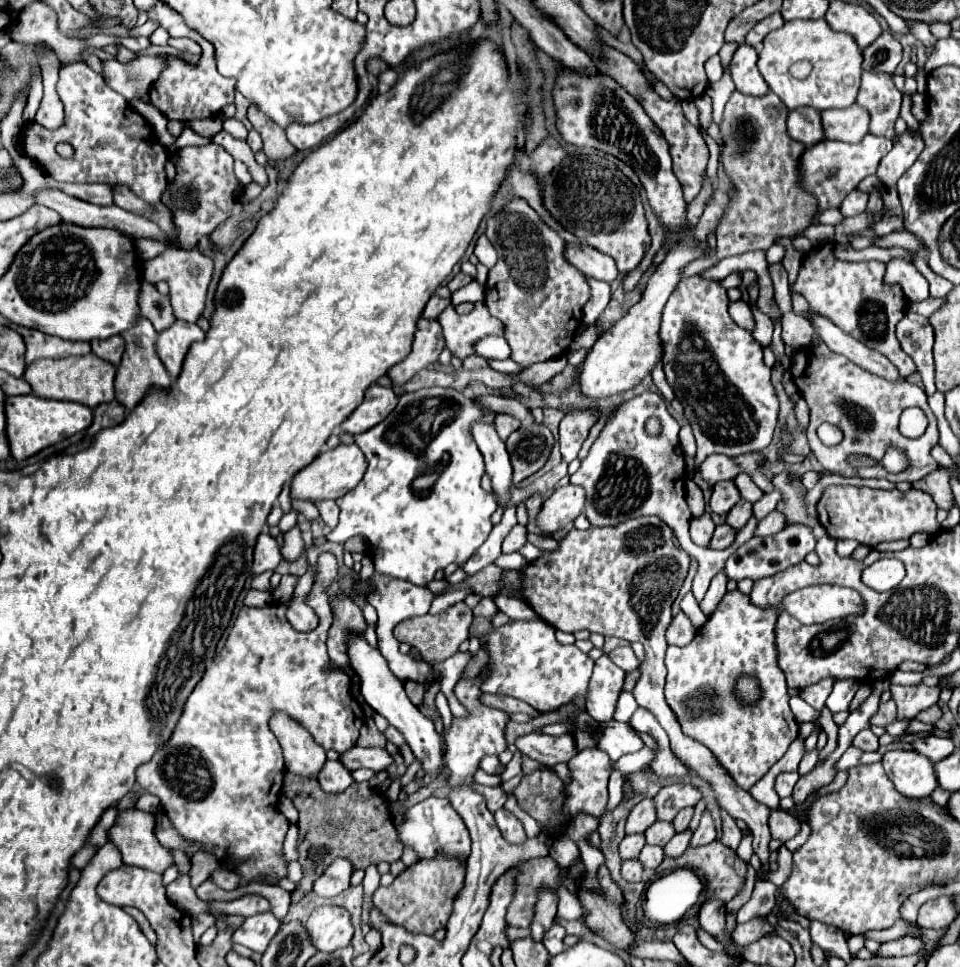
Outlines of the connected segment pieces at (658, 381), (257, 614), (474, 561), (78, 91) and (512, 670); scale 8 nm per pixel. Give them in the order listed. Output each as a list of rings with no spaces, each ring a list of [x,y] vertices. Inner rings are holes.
[[[662,361],[657,363],[651,376],[660,394],[668,403],[670,403],[675,398],[675,392],[673,392],[673,388],[669,386],[669,383],[666,380]]]
[[[321,554],[317,566],[317,580],[305,602],[317,610],[319,626],[313,632],[297,632],[285,618],[291,600],[271,602],[263,608],[243,606],[235,618],[223,650],[213,658],[213,662],[207,664],[203,678],[189,694],[171,738],[153,754],[149,762],[137,768],[137,782],[143,786],[143,790],[161,798],[165,814],[171,818],[173,826],[183,838],[203,842],[205,850],[217,858],[235,856],[245,860],[245,864],[237,866],[237,872],[243,876],[239,886],[245,886],[247,880],[261,874],[265,876],[267,884],[275,884],[275,878],[285,878],[283,838],[287,834],[289,822],[275,808],[285,778],[285,762],[279,742],[267,728],[269,718],[275,712],[285,712],[305,730],[309,730],[317,744],[339,754],[355,746],[359,730],[365,724],[365,714],[351,694],[349,676],[331,664],[325,646],[333,620],[327,592],[331,582],[337,578],[337,558],[333,554]]]
[[[507,506],[503,512],[503,518],[497,526],[493,526],[489,538],[485,540],[485,544],[479,548],[479,552],[475,552],[475,556],[471,556],[471,560],[461,567],[468,575],[473,575],[489,564],[493,564],[499,556],[501,556],[501,544],[505,540],[505,536],[509,534],[509,530],[517,524],[517,516],[515,516],[515,506]]]
[[[85,62],[67,64],[59,70],[57,94],[65,106],[65,124],[53,132],[37,122],[25,124],[19,136],[19,144],[23,144],[21,152],[57,182],[121,184],[145,202],[159,204],[167,188],[165,162],[169,160],[169,154],[167,148],[157,142],[149,122],[125,104],[125,98],[109,90],[103,78],[97,76],[97,72],[91,72]],[[59,142],[71,144],[75,154],[71,158],[61,158],[55,152]]]
[[[474,616],[469,634],[478,637],[482,649],[489,652],[491,672],[483,682],[483,692],[513,696],[531,704],[539,712],[555,710],[561,704],[571,702],[577,694],[585,696],[593,670],[593,660],[583,654],[575,644],[559,644],[555,640],[555,630],[551,624],[543,620],[515,620],[499,630],[493,630],[491,620]]]

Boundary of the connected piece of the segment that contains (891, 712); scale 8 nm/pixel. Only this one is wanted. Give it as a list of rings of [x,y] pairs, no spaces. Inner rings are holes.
[[[889,700],[889,702],[881,702],[879,704],[879,710],[871,718],[871,724],[875,724],[875,726],[889,726],[889,724],[895,722],[895,718],[897,718],[897,714],[895,714],[895,702]]]

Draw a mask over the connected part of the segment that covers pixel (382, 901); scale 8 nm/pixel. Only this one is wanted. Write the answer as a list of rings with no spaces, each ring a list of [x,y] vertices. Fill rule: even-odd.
[[[419,860],[397,876],[391,886],[377,888],[373,904],[393,924],[403,924],[409,932],[423,932],[431,936],[435,930],[445,928],[447,912],[451,912],[451,900],[463,886],[463,872],[465,868],[455,868],[455,864],[447,864],[447,860]]]

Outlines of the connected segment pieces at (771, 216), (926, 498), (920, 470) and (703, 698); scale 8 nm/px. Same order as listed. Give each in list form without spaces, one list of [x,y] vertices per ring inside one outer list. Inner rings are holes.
[[[737,90],[731,94],[719,124],[719,164],[725,168],[733,188],[727,190],[727,210],[715,230],[716,252],[713,256],[703,256],[689,263],[683,269],[682,277],[698,275],[727,256],[767,250],[777,236],[793,238],[799,230],[809,226],[815,200],[811,200],[811,196],[803,196],[803,192],[799,192],[799,184],[795,184],[795,180],[799,180],[799,174],[795,172],[797,158],[801,156],[805,144],[787,136],[787,114],[787,106],[773,92],[759,98],[743,96]]]
[[[829,486],[817,504],[819,522],[825,526],[829,536],[835,540],[857,540],[867,546],[877,546],[881,542],[911,538],[915,532],[935,534],[939,528],[935,520],[937,504],[929,492],[909,488],[907,492],[893,490],[873,490],[857,486]]]
[[[819,344],[819,348],[799,348],[793,352],[791,356],[791,376],[793,382],[799,388],[799,394],[805,398],[809,412],[811,412],[811,426],[807,430],[807,440],[811,446],[811,452],[815,454],[815,458],[819,460],[819,464],[823,466],[823,472],[829,474],[841,474],[841,476],[861,476],[861,478],[887,478],[891,482],[915,482],[921,480],[923,476],[927,476],[929,472],[935,470],[937,462],[929,456],[929,450],[937,444],[939,440],[939,432],[937,432],[937,420],[933,416],[933,412],[927,406],[927,396],[925,392],[909,382],[899,382],[899,384],[889,384],[887,380],[859,368],[857,364],[853,364],[851,360],[847,360],[845,356],[839,356],[835,352],[831,352],[827,348],[827,344]],[[909,406],[917,406],[925,412],[929,426],[925,430],[925,434],[921,436],[921,440],[907,440],[899,434],[897,424],[899,424],[899,416],[905,408]],[[829,422],[833,426],[837,426],[843,432],[843,440],[835,446],[825,446],[815,430],[823,424]],[[889,446],[901,448],[909,460],[909,466],[903,472],[887,472],[881,464],[871,466],[871,468],[851,468],[845,458],[849,454],[865,454],[875,458],[877,462],[883,460],[885,450]]]
[[[739,590],[725,592],[723,600],[709,616],[709,620],[699,628],[697,636],[683,648],[669,646],[667,648],[667,684],[665,698],[671,710],[679,716],[679,724],[683,724],[683,732],[687,736],[705,744],[719,764],[731,774],[735,784],[743,790],[749,790],[757,780],[761,780],[767,770],[787,752],[789,744],[799,734],[799,724],[789,708],[789,690],[783,676],[783,670],[777,666],[777,648],[775,648],[775,624],[777,624],[779,608],[755,606],[751,598]],[[741,674],[751,674],[761,680],[763,698],[755,706],[741,706],[733,696],[735,678]]]

